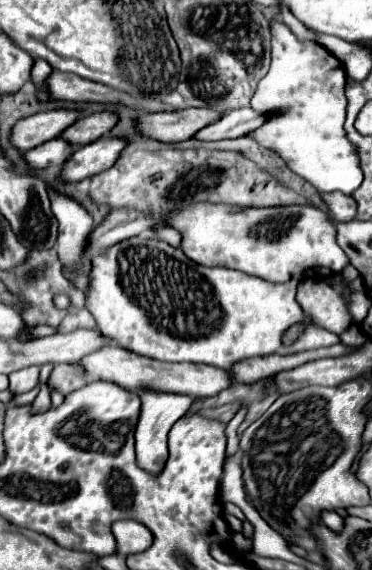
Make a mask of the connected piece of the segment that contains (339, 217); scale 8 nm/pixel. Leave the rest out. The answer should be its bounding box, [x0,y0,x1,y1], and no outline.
[320,191,356,221]

